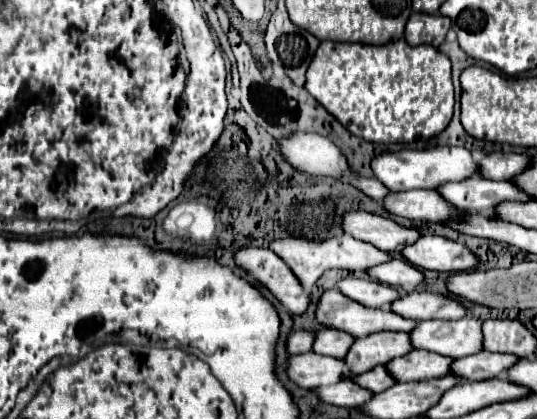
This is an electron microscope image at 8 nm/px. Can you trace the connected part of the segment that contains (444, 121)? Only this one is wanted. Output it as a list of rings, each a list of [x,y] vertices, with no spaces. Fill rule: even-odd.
[[[404,39],[386,45],[334,43],[322,41],[306,73],[306,91],[334,115],[350,133],[372,143],[412,143],[414,139],[430,139],[444,131],[452,119],[454,87],[450,77],[450,59],[436,47],[412,47]]]

